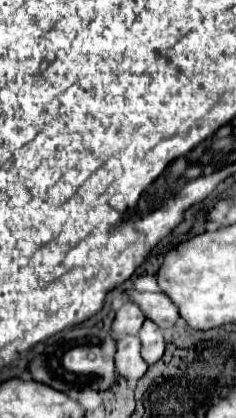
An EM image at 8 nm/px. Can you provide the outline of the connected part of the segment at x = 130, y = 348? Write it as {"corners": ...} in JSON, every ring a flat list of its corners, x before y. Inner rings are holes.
{"corners":[[122,336,118,338,116,356,114,356,116,372,120,378,138,380,148,370,148,364,140,356,140,340,138,336]]}

